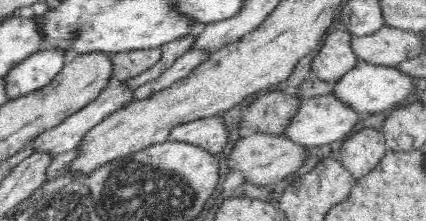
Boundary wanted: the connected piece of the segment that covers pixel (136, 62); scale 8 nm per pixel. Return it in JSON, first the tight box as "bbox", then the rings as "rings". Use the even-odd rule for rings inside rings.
{"bbox":[110,48,162,84],"rings":[[[161,48],[137,49],[111,55],[112,76],[110,83],[123,84],[153,67],[162,57]]]}

